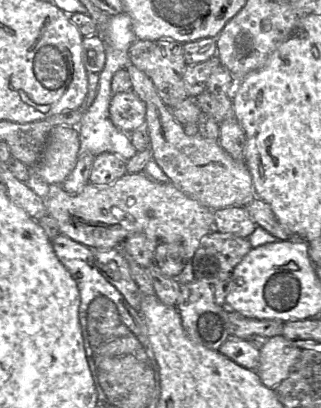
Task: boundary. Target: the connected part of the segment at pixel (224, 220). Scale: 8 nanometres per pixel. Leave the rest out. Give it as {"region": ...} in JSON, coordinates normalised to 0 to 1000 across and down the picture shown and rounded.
{"region":[[[710,505],[664,517],[670,561],[688,571],[773,583],[798,549],[757,505]]]}

